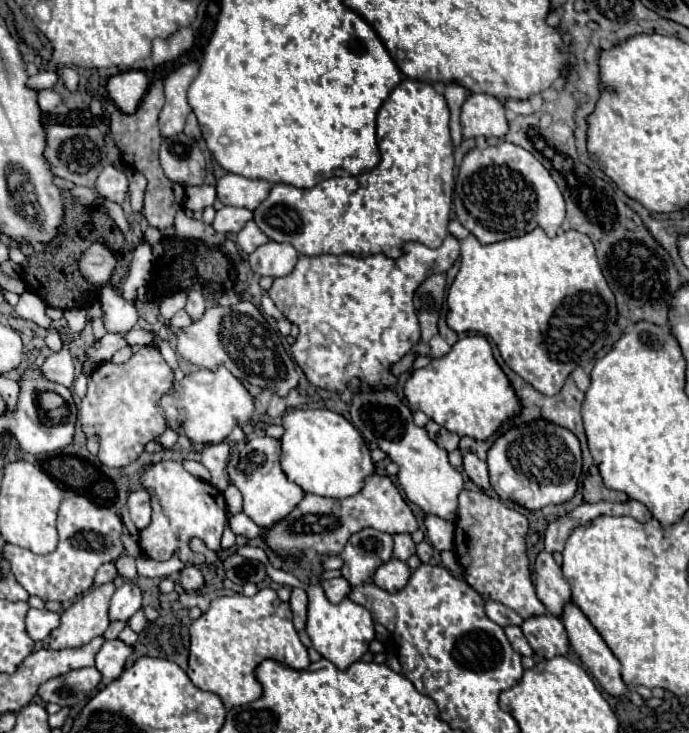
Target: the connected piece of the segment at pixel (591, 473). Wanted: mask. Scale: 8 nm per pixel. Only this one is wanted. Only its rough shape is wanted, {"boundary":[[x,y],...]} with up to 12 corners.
{"boundary":[[596,466],[584,478],[584,502],[626,502],[628,496],[604,486]]}

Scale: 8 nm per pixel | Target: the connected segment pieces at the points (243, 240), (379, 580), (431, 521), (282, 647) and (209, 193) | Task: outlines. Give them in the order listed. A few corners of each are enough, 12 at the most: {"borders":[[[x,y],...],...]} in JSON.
{"borders":[[[254,220],[240,230],[236,242],[252,254],[270,242]],[[392,558],[374,572],[372,582],[386,592],[408,584],[410,568]],[[426,518],[426,536],[436,550],[454,550],[454,524]],[[272,588],[212,600],[188,676],[226,708],[264,692],[266,658],[310,664]],[[210,184],[186,188],[186,208],[204,210],[214,204]]]}

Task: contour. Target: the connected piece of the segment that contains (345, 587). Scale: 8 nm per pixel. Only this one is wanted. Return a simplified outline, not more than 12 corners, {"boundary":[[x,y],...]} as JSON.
{"boundary":[[340,576],[324,580],[322,588],[332,604],[342,602],[350,584]]}

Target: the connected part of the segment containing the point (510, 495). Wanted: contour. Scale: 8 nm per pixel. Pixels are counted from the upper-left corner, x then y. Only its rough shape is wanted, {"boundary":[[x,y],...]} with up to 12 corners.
{"boundary":[[536,420],[488,450],[490,484],[528,510],[578,490],[580,442]]}

